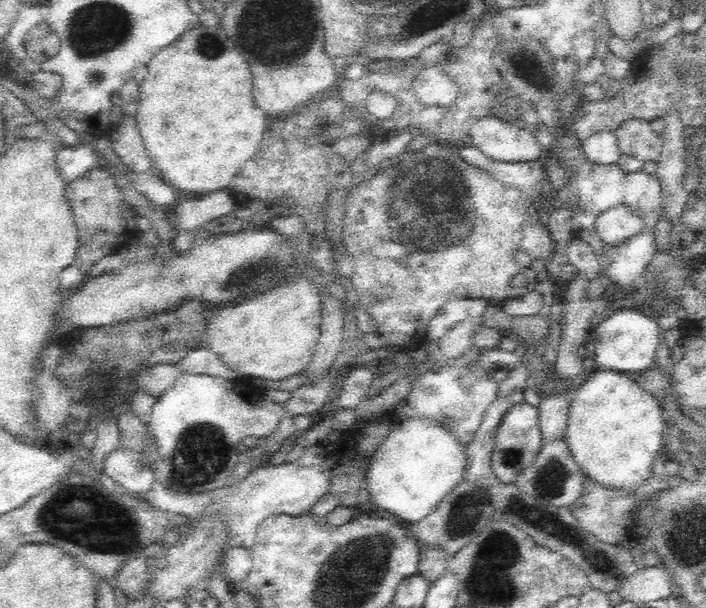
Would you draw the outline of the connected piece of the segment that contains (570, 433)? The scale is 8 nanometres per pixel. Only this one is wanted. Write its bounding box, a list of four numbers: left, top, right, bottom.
[564,372,666,492]

